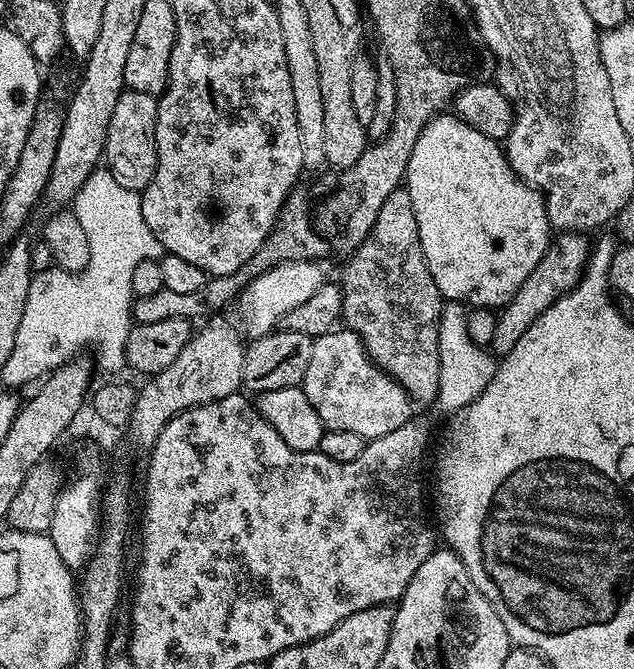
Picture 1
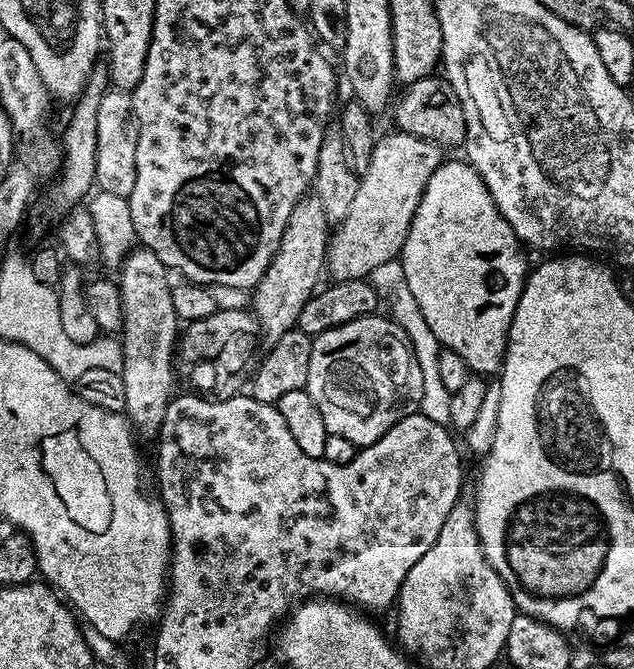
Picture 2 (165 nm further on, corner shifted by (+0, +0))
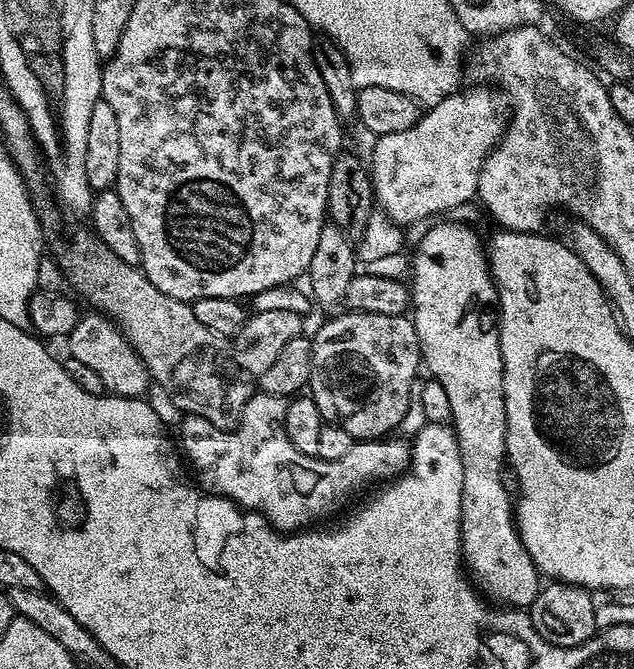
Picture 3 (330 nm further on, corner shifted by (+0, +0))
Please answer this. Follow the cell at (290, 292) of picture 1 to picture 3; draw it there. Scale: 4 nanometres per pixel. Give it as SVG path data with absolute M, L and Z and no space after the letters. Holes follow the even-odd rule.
M491 87L488 88L472 88L469 92L457 90L442 102L431 105L431 107L421 115L420 120L414 126L410 126L410 130L398 130L398 134L386 134L375 141L376 145L372 148L372 164L370 160L374 200L393 223L399 226L416 226L422 222L419 220L424 220L427 216L436 216L432 218L443 217L440 216L443 212L448 212L451 208L460 208L468 199L473 199L473 197L476 196L476 191L478 190L478 174L482 170L484 160L487 158L488 153L495 148L497 140L504 135L504 129L506 127L506 116L500 113L501 97L499 95L496 97L495 94L491 92L493 89Z

